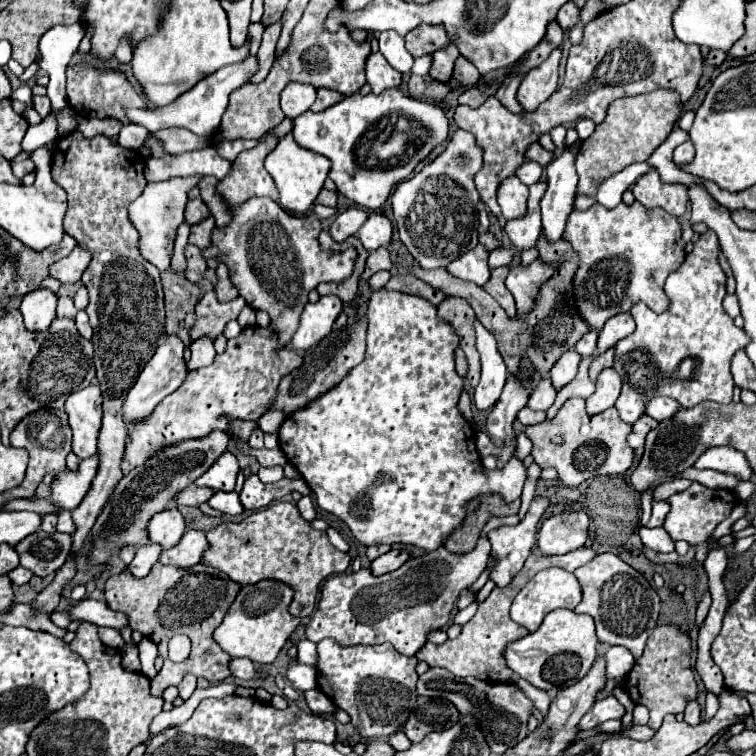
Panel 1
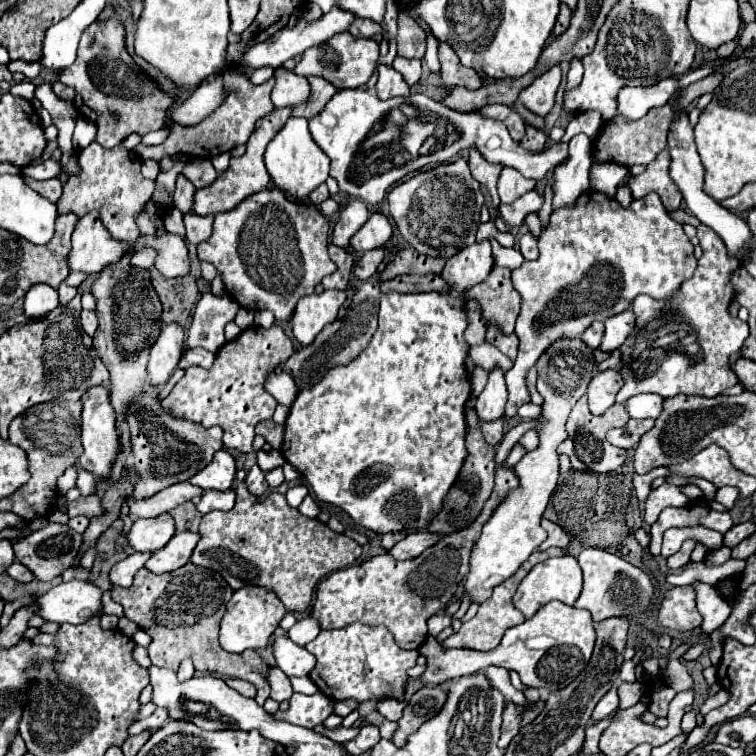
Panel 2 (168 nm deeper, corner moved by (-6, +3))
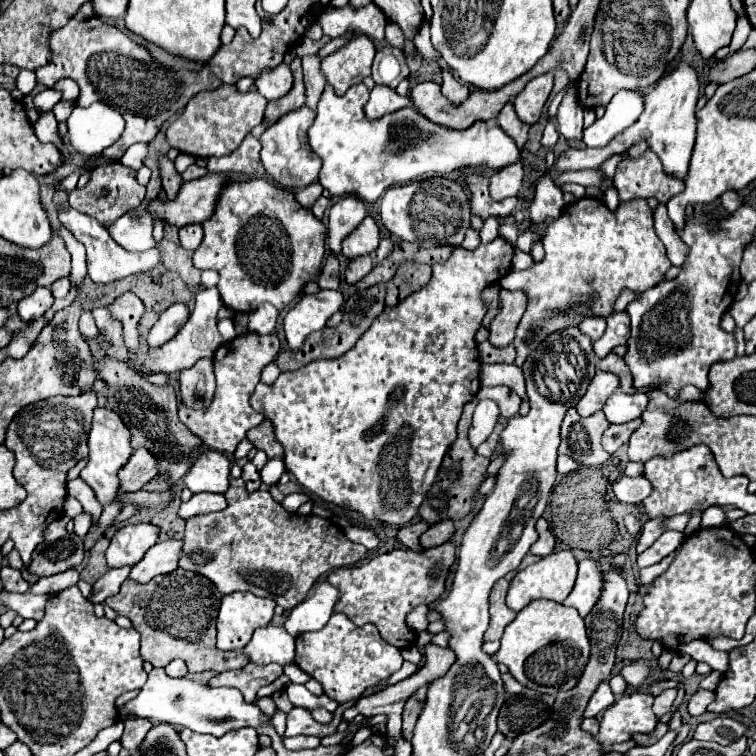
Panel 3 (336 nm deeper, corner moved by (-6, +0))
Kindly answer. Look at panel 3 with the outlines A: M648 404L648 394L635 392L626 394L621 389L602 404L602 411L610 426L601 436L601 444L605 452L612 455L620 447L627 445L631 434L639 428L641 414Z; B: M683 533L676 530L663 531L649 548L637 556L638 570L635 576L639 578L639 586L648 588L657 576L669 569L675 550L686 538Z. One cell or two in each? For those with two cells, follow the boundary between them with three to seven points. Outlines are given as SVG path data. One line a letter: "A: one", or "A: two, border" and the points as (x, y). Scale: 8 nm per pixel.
A: two, border (639, 418), (634, 417), (622, 423), (610, 424)
B: two, border (673, 553), (666, 555), (654, 564), (638, 569)

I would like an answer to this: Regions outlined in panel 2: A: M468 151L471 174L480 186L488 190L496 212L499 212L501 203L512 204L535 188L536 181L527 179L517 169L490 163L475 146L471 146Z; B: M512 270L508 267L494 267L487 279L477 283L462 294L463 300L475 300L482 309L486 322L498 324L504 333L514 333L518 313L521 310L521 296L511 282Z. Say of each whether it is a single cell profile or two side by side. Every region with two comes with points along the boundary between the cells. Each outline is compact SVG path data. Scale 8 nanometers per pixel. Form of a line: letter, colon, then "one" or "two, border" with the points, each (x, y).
A: two, border (504, 167), (498, 174), (498, 179), (495, 183), (497, 197), (501, 202)
B: one

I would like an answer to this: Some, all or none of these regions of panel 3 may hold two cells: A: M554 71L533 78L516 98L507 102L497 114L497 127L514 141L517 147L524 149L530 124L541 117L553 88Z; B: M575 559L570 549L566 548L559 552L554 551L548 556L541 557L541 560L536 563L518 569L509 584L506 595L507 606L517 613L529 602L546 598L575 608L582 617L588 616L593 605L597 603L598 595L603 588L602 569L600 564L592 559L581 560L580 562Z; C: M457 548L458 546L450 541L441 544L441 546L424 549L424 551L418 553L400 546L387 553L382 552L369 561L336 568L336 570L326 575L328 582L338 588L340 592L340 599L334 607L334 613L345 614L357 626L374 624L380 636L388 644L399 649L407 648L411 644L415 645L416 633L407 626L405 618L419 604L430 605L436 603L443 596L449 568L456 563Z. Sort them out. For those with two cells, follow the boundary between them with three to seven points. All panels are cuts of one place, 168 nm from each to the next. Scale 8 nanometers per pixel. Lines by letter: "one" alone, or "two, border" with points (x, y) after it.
A: two, border (512, 101), (516, 115), (529, 125)
B: two, border (578, 562), (572, 588), (562, 600), (563, 602)
C: one

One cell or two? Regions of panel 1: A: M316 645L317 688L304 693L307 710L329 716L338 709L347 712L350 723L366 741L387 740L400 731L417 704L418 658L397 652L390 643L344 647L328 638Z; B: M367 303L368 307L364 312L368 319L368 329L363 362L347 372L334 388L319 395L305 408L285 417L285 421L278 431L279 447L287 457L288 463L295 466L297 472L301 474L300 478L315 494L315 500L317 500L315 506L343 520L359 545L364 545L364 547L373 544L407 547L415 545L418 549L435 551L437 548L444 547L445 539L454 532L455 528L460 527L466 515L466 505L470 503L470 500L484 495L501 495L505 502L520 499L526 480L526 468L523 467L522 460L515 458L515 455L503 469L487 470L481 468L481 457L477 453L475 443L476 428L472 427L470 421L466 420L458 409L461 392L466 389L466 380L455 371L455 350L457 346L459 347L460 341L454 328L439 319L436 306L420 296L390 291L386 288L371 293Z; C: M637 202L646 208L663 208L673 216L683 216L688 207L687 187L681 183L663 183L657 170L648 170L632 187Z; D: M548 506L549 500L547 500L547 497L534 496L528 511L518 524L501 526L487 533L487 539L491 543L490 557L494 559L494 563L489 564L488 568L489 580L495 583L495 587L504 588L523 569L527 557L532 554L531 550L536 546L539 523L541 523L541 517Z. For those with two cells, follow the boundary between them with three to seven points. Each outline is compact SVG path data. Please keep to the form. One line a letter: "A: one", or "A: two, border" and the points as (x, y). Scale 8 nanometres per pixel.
A: two, border (317, 687), (332, 701), (337, 709)
B: one
C: one
D: one

